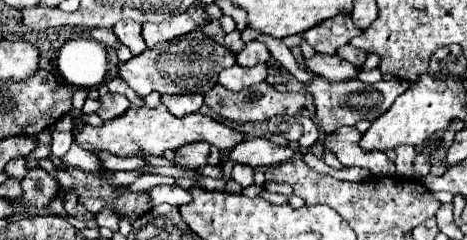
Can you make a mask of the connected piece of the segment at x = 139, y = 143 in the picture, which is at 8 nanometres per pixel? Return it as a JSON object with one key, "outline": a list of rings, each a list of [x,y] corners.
{"outline":[[[157,106],[157,108],[129,108],[125,114],[121,114],[115,120],[105,122],[99,128],[93,126],[83,126],[79,134],[75,134],[75,142],[85,148],[85,150],[93,150],[93,148],[103,148],[109,150],[117,156],[161,156],[163,150],[177,150],[179,146],[191,144],[191,142],[207,142],[215,148],[219,148],[221,152],[235,148],[239,142],[245,140],[243,132],[237,132],[209,116],[203,116],[201,112],[177,118],[173,116],[165,106]]]}

